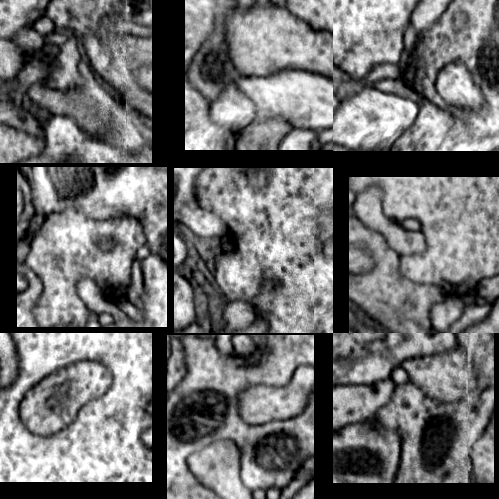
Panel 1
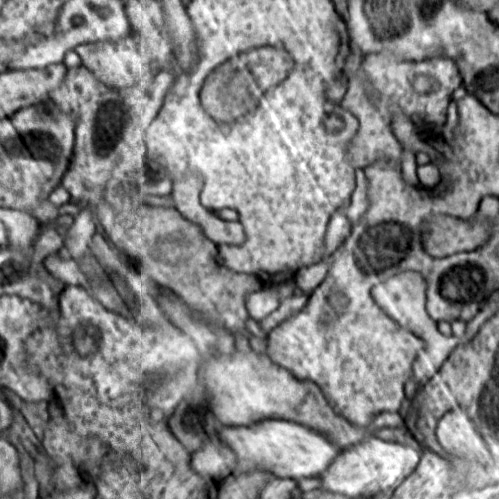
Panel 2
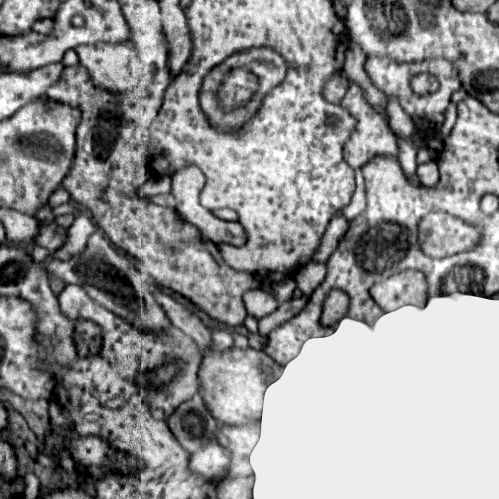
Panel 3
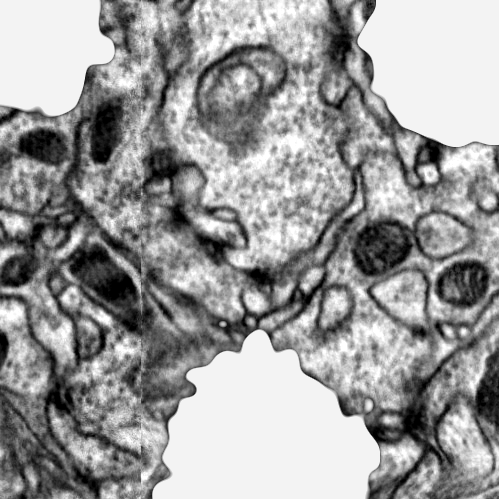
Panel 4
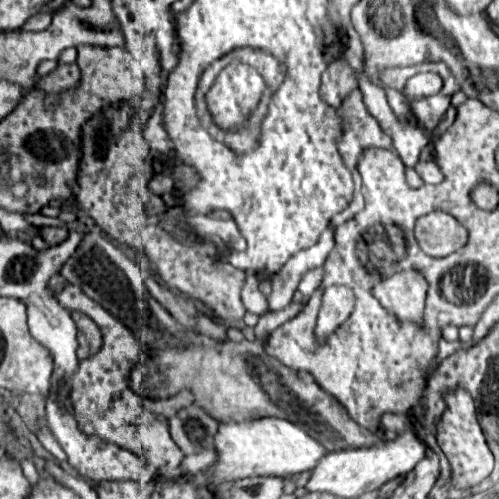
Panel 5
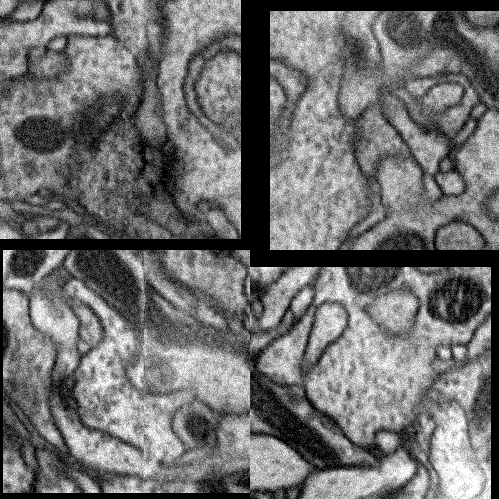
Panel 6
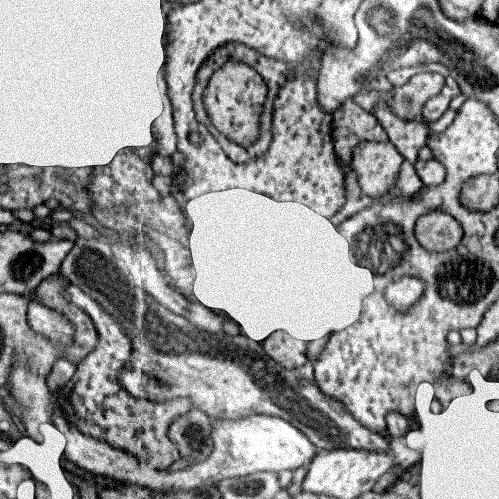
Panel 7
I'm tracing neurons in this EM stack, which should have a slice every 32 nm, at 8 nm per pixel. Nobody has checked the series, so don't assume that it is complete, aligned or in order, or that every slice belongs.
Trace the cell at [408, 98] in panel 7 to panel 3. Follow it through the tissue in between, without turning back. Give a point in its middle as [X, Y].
[424, 84]

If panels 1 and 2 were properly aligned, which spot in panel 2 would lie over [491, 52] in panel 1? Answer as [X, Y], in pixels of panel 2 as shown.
[492, 400]

